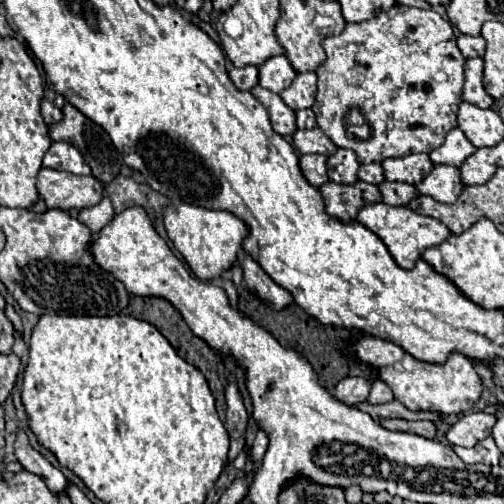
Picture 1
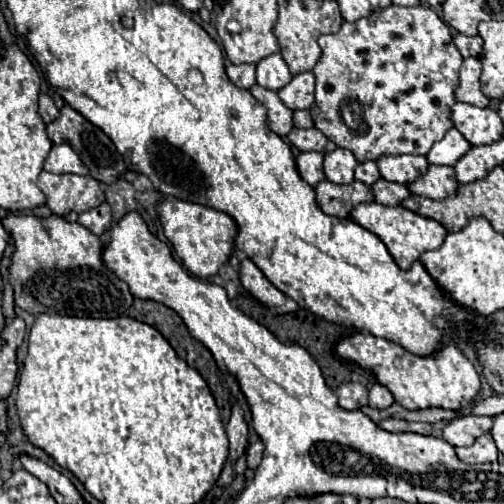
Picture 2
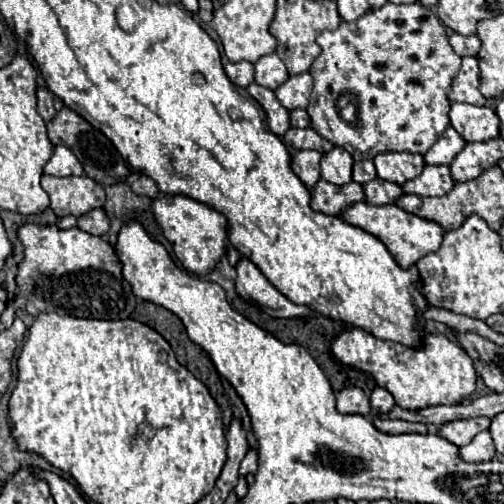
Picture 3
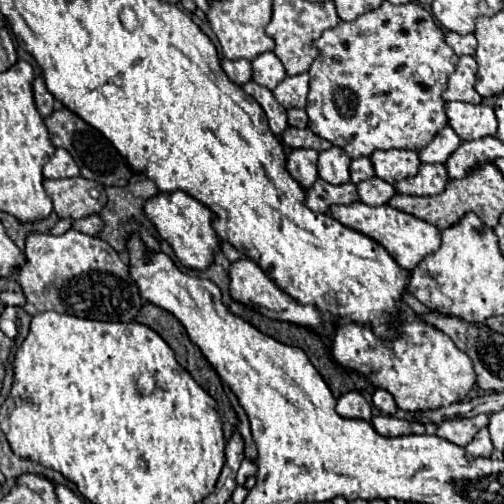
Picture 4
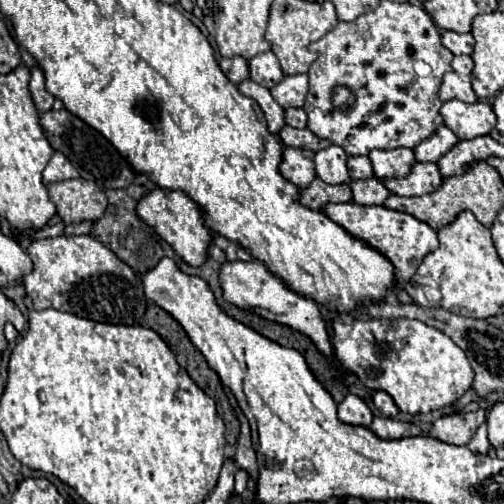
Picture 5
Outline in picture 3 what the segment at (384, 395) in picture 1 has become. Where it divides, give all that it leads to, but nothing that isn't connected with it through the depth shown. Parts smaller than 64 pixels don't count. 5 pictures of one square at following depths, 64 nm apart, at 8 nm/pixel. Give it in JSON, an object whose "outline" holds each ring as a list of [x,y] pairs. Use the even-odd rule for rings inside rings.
{"outline":[[[376,388],[376,390],[372,392],[370,404],[372,404],[372,410],[374,410],[374,412],[382,412],[382,414],[388,414],[388,412],[396,406],[392,394],[390,394],[388,390],[384,390],[384,388]]]}

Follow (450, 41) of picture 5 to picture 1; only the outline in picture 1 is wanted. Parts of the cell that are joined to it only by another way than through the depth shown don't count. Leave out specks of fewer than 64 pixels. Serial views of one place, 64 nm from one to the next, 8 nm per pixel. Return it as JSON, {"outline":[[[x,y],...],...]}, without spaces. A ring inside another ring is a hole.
{"outline":[[[458,36],[458,48],[466,58],[474,58],[474,56],[484,56],[484,46],[486,40],[482,36]]]}

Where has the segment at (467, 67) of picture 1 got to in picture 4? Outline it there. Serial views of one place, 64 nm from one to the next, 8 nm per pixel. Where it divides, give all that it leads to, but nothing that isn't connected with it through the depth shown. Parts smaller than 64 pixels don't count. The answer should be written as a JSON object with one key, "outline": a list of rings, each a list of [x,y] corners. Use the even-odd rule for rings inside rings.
{"outline":[[[460,56],[456,62],[456,70],[448,76],[448,86],[442,94],[446,102],[460,100],[468,104],[480,104],[480,94],[474,90],[476,82],[476,60],[472,56]]]}

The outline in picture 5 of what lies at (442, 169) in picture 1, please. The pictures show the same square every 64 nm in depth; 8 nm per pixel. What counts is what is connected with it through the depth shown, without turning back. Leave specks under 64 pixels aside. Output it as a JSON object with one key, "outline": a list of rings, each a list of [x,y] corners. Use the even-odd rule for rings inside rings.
{"outline":[[[416,162],[408,176],[402,178],[388,178],[380,180],[392,194],[398,196],[424,196],[428,192],[434,192],[442,184],[442,176],[438,172],[438,166],[428,162]]]}

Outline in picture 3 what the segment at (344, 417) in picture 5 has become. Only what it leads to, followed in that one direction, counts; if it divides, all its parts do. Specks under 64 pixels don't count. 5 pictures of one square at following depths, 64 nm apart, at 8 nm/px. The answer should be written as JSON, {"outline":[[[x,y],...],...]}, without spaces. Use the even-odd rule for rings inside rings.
{"outline":[[[344,388],[336,396],[336,408],[340,414],[362,414],[370,412],[370,400],[360,388]]]}

